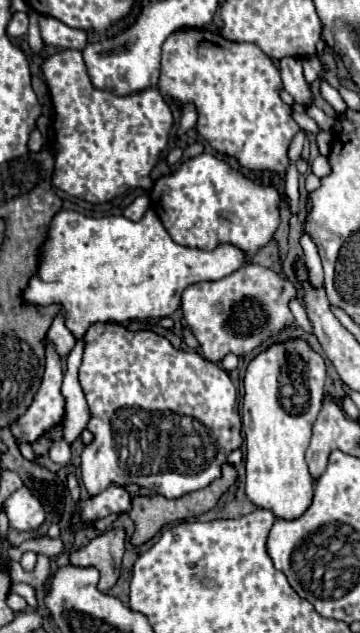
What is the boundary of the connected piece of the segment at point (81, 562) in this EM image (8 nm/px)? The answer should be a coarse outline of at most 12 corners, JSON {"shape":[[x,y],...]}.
{"shape":[[108,529],[70,555],[74,567],[96,567],[100,591],[118,581],[124,529]]}

